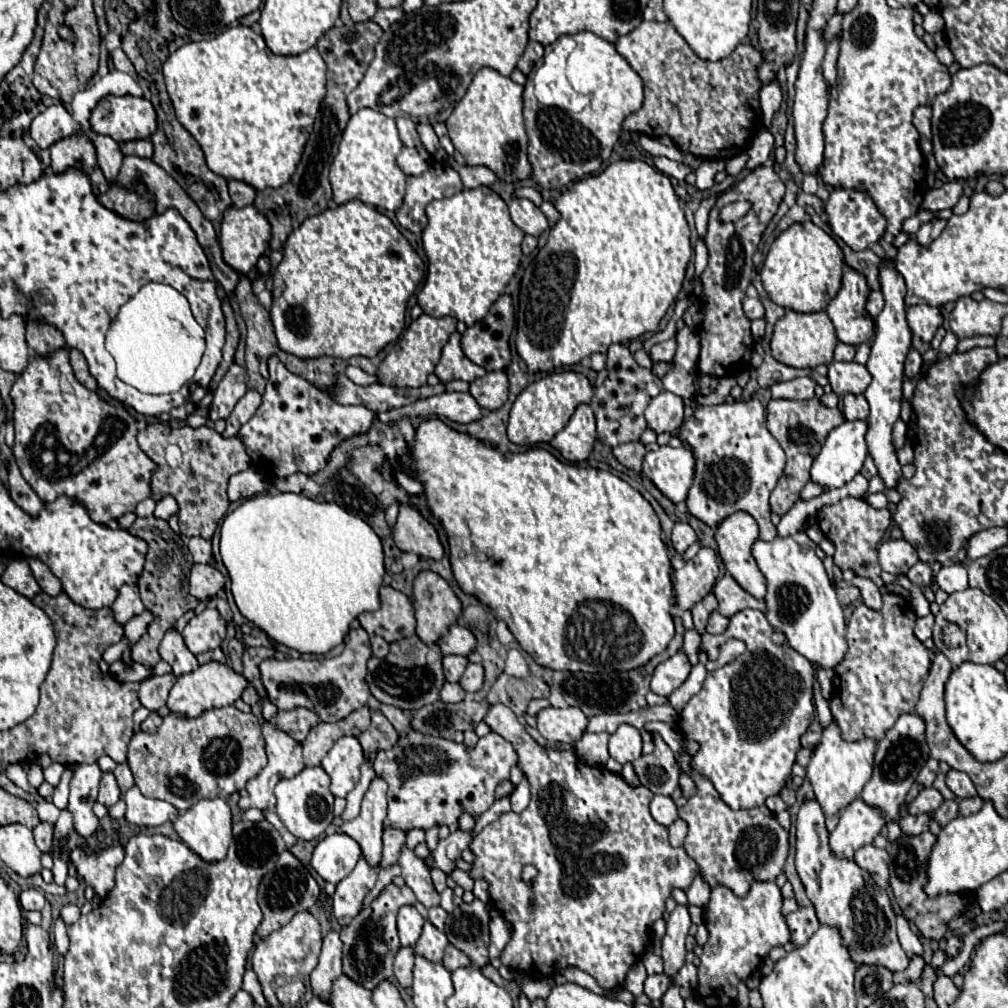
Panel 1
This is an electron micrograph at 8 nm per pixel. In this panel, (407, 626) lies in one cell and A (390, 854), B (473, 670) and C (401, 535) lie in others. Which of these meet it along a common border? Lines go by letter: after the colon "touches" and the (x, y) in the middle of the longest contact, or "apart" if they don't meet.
A: apart
B: apart
C: apart

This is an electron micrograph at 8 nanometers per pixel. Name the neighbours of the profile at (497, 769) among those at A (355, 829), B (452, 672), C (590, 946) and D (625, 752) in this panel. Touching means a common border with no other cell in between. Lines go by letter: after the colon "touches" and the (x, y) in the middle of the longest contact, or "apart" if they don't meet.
A: touches (386, 798)
B: apart
C: touches (510, 744)
D: apart

